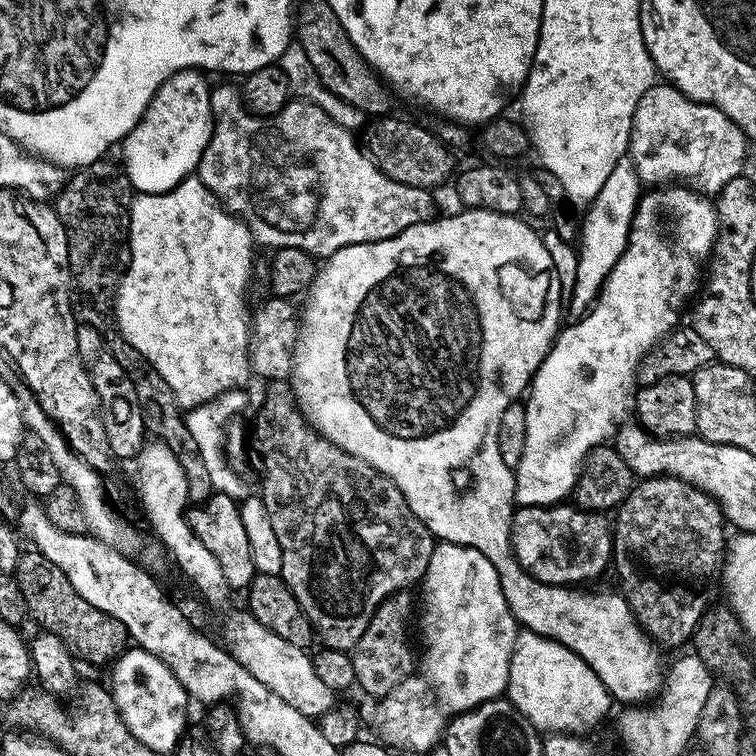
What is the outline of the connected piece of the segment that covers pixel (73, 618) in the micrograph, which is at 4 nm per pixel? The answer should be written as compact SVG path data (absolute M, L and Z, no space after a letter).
M35 550L21 551L14 575L26 597L29 617L33 621L36 619L43 631L54 633L68 647L69 652L79 659L81 656L92 664L105 666L111 665L124 655L130 644L128 627L118 622L118 618L114 618L110 613L95 608L84 597L83 591L72 585L73 577L67 576L58 565L50 562L50 558Z

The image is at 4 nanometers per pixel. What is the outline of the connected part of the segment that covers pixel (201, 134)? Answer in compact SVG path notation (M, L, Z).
M185 68L174 73L167 82L152 96L152 101L144 111L144 117L130 130L130 134L122 141L124 160L122 167L128 174L128 181L132 183L137 193L169 192L177 188L188 176L193 175L200 167L200 159L208 144L212 140L214 127L214 113L212 111L212 88L208 84L209 77L203 71Z

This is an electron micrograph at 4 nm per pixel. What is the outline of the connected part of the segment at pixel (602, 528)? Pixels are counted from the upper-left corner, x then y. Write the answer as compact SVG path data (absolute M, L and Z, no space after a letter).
M520 506L512 513L512 554L535 580L553 586L572 586L575 580L584 580L587 576L596 576L607 564L612 555L613 533L603 515L585 512L575 506Z

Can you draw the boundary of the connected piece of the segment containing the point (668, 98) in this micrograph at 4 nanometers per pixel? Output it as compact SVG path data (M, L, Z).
M657 82L638 102L636 113L632 119L632 138L630 141L630 159L636 168L644 186L668 186L671 180L685 180L688 184L708 184L712 194L719 194L744 169L744 144L746 137L744 129L713 104L700 104L684 96L677 88L667 82Z

